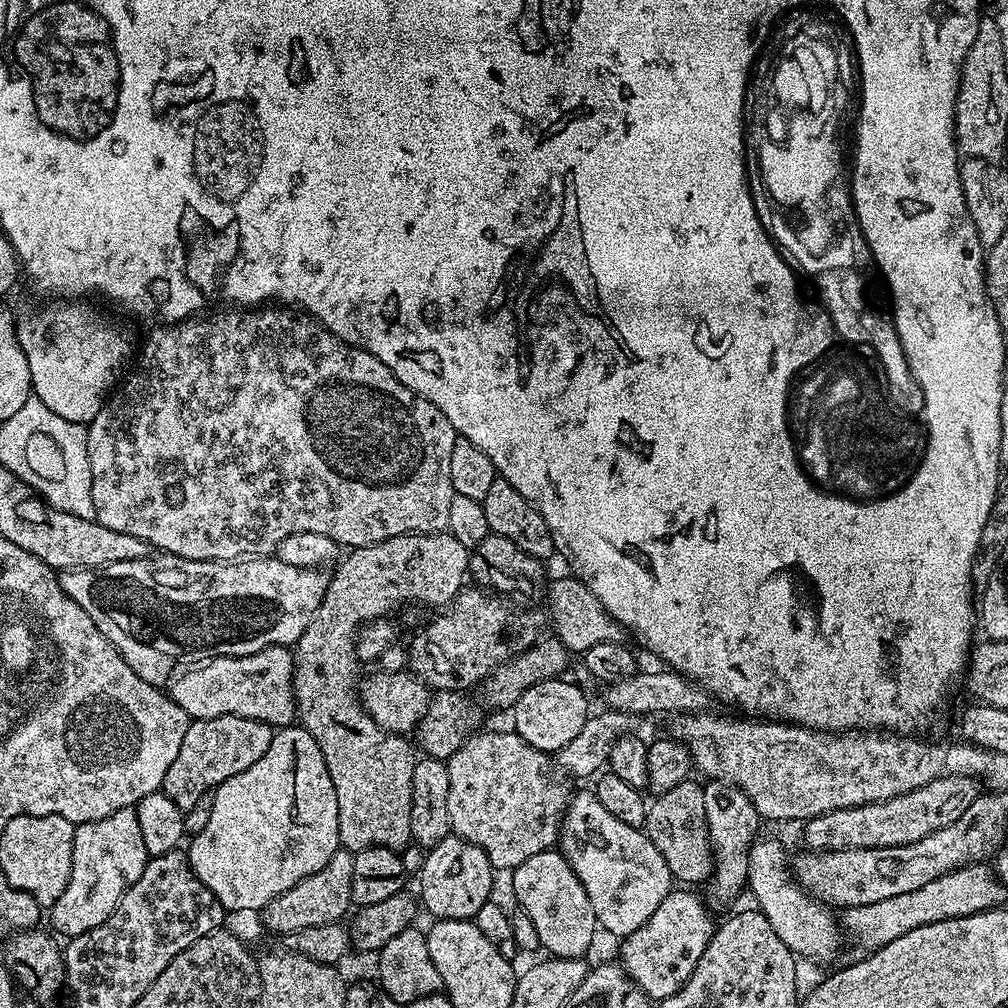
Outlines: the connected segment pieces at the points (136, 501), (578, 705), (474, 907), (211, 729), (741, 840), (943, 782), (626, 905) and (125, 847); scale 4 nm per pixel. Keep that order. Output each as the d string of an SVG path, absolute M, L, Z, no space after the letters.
M265 307L260 310L265 310L265 312L260 312L257 316L220 316L217 320L189 318L175 324L164 324L149 334L148 341L144 344L144 349L141 352L139 349L138 359L135 361L135 364L137 363L136 369L134 369L134 364L123 383L105 400L102 410L98 410L98 414L86 426L88 429L88 457L90 458L92 497L94 498L96 523L107 526L109 530L118 530L118 534L131 534L134 538L142 538L142 542L146 542L161 553L169 556L190 558L191 560L235 560L250 556L272 556L277 546L290 534L326 534L326 538L330 538L338 546L348 544L349 549L354 549L361 548L367 544L377 544L395 536L445 531L450 518L450 502L454 495L452 483L450 482L450 454L454 451L454 442L458 439L458 433L454 430L454 426L450 426L446 414L442 414L442 410L438 410L438 406L434 406L426 398L422 398L416 392L402 386L402 382L398 382L396 375L378 358L374 358L374 354L365 352L363 348L355 344L348 344L345 340L340 340L330 330L326 330L318 321L307 314L291 316L288 312L275 312L272 308L275 307Z
M568 678L538 682L538 686L530 686L522 698L518 698L515 708L511 709L511 727L530 746L538 750L554 754L566 746L586 726L590 715L588 700L584 692L576 684L571 684Z
M450 834L442 842L427 849L424 865L418 874L420 892L418 900L436 920L472 920L478 910L493 895L492 875L494 869L490 858L476 844Z
M241 716L192 720L186 738L182 738L178 758L174 758L170 770L166 770L162 791L174 806L189 812L203 796L215 792L219 784L226 782L226 778L234 778L234 774L242 774L242 770L254 766L254 762L266 754L273 731L273 725Z
M708 780L704 784L706 802L706 826L712 843L714 875L707 881L706 889L712 895L711 903L728 904L740 891L745 891L748 883L748 867L752 844L761 835L762 818L754 810L754 802L737 786L725 784L722 780Z
M944 776L940 780L930 782L918 790L912 790L882 803L864 804L862 807L843 808L818 815L805 821L804 846L811 851L832 851L834 849L874 849L886 846L906 846L910 842L918 842L918 838L926 838L934 834L934 830L942 830L942 826L950 826L950 822L958 822L962 814L966 814L966 806L974 802L982 794L975 779L967 776Z
M595 791L580 792L571 797L568 802L568 811L564 813L564 819L560 826L560 839L558 841L559 851L570 862L570 866L578 874L578 882L586 890L586 894L592 903L592 909L596 915L597 925L604 928L615 938L623 938L634 934L638 926L642 926L658 910L662 898L673 891L674 877L670 866L666 866L666 858L658 854L658 846L650 842L647 831L626 826L626 822L614 818L602 802L598 802Z
M135 807L114 810L114 814L106 818L75 825L70 882L66 882L62 898L58 898L50 909L51 931L71 938L86 934L86 930L94 930L94 926L102 926L102 922L106 922L118 906L122 894L126 894L126 890L142 878L142 870L149 859Z

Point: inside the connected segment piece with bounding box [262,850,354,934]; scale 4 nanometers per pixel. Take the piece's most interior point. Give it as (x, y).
(324, 898)

